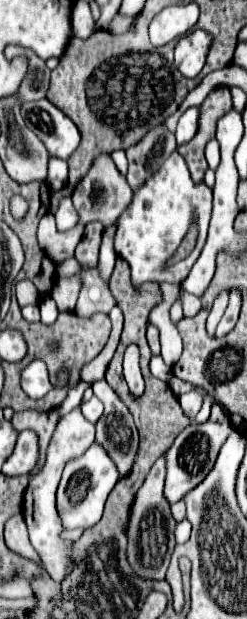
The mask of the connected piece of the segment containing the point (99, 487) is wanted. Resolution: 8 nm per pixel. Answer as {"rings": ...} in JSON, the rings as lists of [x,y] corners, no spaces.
{"rings":[[[92,445],[82,457],[70,461],[64,467],[62,483],[58,489],[58,509],[62,513],[62,527],[66,529],[88,529],[96,525],[102,517],[102,509],[108,493],[118,481],[118,471],[112,459],[102,451],[102,447]]]}

